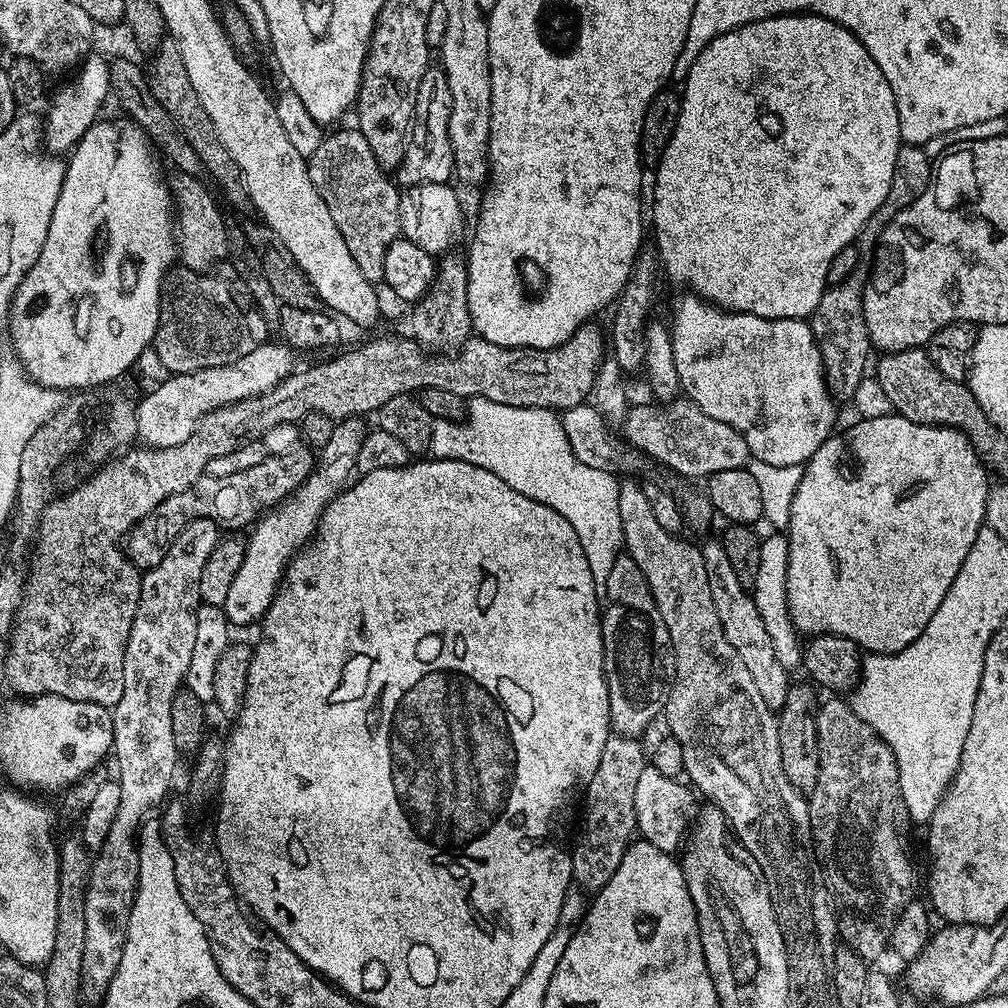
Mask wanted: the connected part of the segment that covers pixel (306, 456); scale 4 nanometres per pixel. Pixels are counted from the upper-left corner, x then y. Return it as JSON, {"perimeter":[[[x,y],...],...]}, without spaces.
{"perimeter":[[[297,450],[281,456],[268,455],[258,462],[258,466],[250,466],[250,470],[242,470],[242,474],[232,474],[230,478],[205,475],[195,490],[165,500],[132,527],[126,537],[126,555],[135,568],[147,570],[158,566],[172,541],[193,517],[208,517],[225,529],[228,527],[228,530],[247,529],[261,513],[281,504],[287,496],[301,488],[313,467],[313,453]]]}

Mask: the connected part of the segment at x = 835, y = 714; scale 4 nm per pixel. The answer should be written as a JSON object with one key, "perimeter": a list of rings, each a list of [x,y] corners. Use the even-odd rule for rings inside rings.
{"perimeter":[[[828,699],[832,700],[824,705],[821,703],[816,713],[820,773],[816,789],[807,797],[812,843],[824,877],[824,887],[828,889],[834,905],[839,939],[853,948],[864,961],[873,962],[884,951],[889,951],[894,922],[913,899],[912,864],[904,853],[904,840],[896,825],[896,819],[904,812],[898,786],[898,766],[888,745],[852,713],[845,701],[844,704],[840,701],[843,699]]]}

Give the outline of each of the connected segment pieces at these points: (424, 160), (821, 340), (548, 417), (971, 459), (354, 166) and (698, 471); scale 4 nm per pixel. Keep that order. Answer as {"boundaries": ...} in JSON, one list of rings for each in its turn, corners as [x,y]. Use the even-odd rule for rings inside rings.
{"boundaries":[[[[429,67],[418,86],[416,115],[412,118],[410,135],[404,145],[404,156],[394,170],[397,185],[447,184],[454,176],[454,150],[450,146],[450,86],[443,67]]],[[[902,146],[894,168],[894,180],[891,183],[890,194],[877,212],[867,219],[856,239],[860,260],[854,266],[854,274],[850,278],[842,278],[842,282],[825,288],[818,306],[812,311],[810,323],[812,337],[820,351],[820,360],[824,364],[824,381],[828,383],[829,393],[837,401],[851,401],[854,390],[858,390],[858,382],[862,382],[866,375],[864,367],[868,364],[868,352],[873,351],[872,339],[866,330],[864,317],[864,291],[868,285],[868,278],[875,263],[876,245],[886,226],[917,198],[925,193],[934,176],[931,159],[925,154],[923,147]]],[[[471,398],[466,404],[466,415],[459,422],[432,421],[428,452],[437,460],[461,460],[470,462],[474,466],[482,466],[498,474],[498,478],[502,478],[502,482],[518,490],[518,494],[526,494],[526,498],[534,502],[542,502],[550,506],[550,510],[558,510],[562,518],[566,518],[566,522],[574,526],[574,534],[578,534],[594,582],[597,586],[602,586],[606,582],[609,566],[616,561],[618,553],[624,548],[622,514],[618,514],[620,480],[613,473],[594,470],[594,466],[586,466],[586,462],[578,462],[566,438],[561,417],[553,409],[502,406],[498,402]]],[[[883,416],[869,420],[857,419],[856,424],[849,426],[845,432],[837,431],[828,437],[822,446],[803,465],[802,482],[798,482],[798,490],[790,493],[792,500],[788,504],[788,565],[786,566],[786,602],[790,610],[792,624],[797,633],[805,637],[844,636],[853,640],[865,653],[897,652],[922,630],[934,618],[938,606],[942,606],[942,598],[946,598],[946,590],[958,578],[958,570],[962,570],[962,562],[966,562],[966,554],[970,554],[970,546],[974,546],[974,538],[978,538],[981,528],[985,527],[986,502],[990,491],[988,484],[989,469],[984,467],[980,455],[966,438],[964,432],[956,428],[937,428],[935,424],[919,424],[897,416]]],[[[351,127],[344,128],[341,132],[329,131],[325,135],[318,150],[314,150],[314,154],[307,157],[308,173],[310,182],[314,182],[322,202],[326,202],[326,210],[330,210],[330,218],[334,218],[334,226],[338,226],[338,230],[346,242],[346,250],[350,250],[350,258],[354,260],[354,266],[358,266],[358,270],[368,281],[380,282],[384,278],[386,250],[401,235],[401,189],[393,183],[389,173],[380,167],[380,163],[374,158],[374,150],[370,150],[370,142],[366,142],[359,127]]],[[[676,398],[667,405],[665,412],[659,412],[657,405],[636,404],[624,415],[623,439],[631,447],[644,453],[645,457],[661,460],[680,476],[713,476],[718,470],[743,468],[750,459],[750,453],[742,434],[718,418],[710,418],[696,404],[687,398]]]]}

